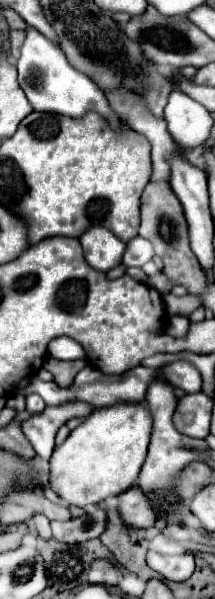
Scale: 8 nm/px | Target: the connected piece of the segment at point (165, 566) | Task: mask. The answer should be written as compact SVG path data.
M147 552L147 564L159 572L163 578L173 582L187 580L195 570L193 554L177 554L177 556L163 556L157 552Z

